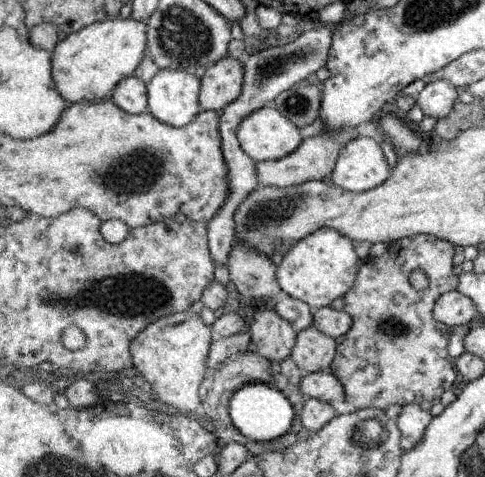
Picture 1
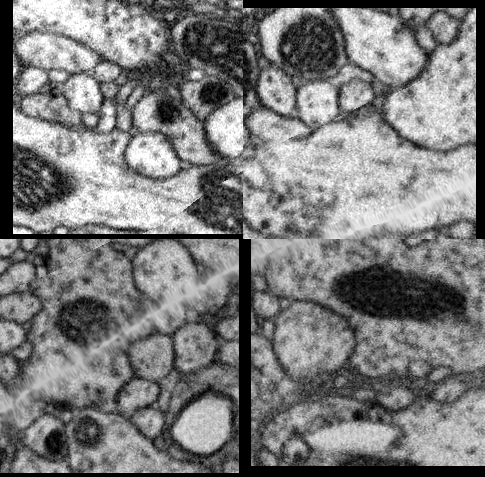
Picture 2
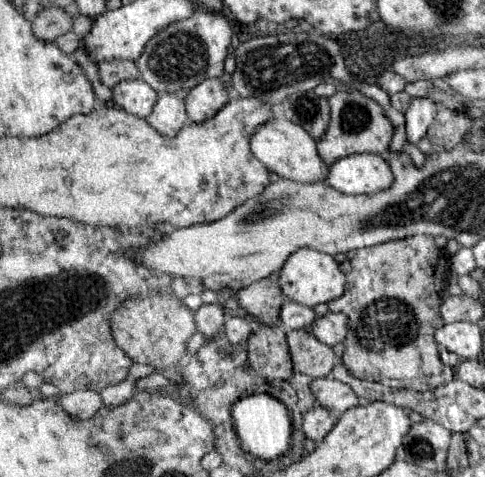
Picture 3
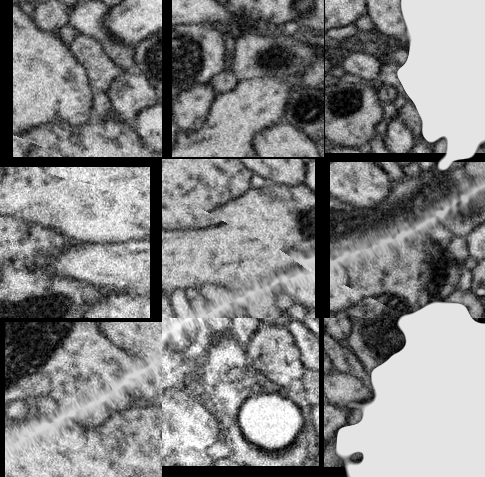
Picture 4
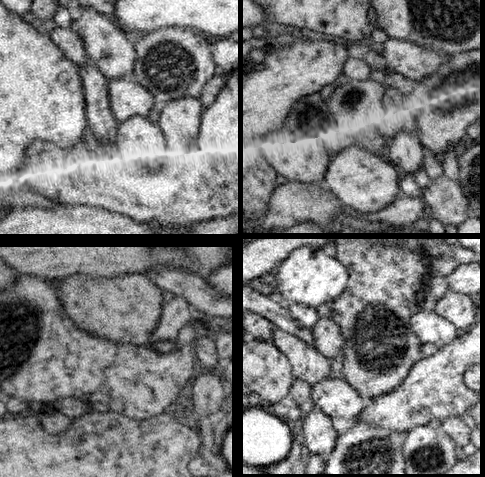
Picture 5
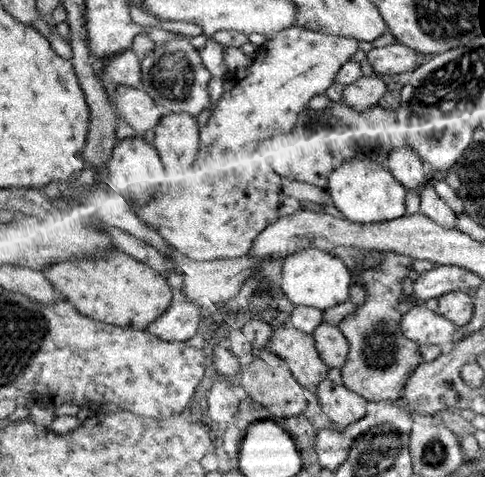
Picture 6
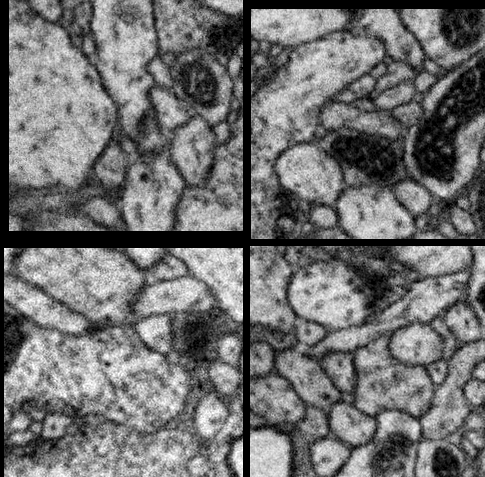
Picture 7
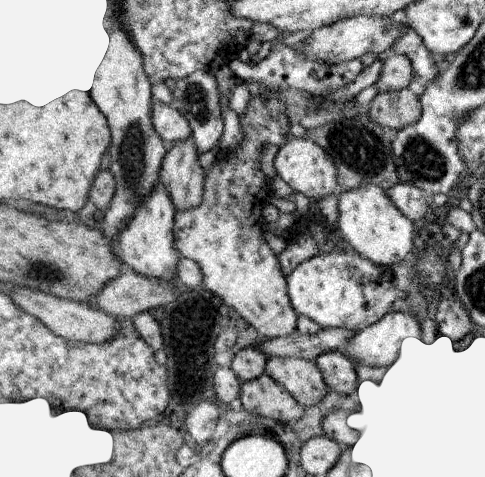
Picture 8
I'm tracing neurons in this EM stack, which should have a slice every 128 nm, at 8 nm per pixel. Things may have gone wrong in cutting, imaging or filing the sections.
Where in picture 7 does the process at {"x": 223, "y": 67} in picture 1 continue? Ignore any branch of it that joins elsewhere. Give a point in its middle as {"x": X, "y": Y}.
{"x": 193, "y": 147}

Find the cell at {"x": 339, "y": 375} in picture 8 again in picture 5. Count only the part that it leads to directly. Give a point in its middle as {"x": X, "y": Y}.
{"x": 328, "y": 338}

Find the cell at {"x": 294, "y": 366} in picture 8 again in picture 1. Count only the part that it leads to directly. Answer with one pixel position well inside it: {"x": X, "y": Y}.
{"x": 314, "y": 351}

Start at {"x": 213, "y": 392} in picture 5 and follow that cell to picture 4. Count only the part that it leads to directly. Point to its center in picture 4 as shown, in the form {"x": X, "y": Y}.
{"x": 227, "y": 355}

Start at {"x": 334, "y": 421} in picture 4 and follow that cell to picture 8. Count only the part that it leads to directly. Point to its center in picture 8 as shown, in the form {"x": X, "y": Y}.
{"x": 319, "y": 455}

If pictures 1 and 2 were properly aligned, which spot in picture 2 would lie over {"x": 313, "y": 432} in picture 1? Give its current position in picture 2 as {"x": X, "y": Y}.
{"x": 152, "y": 436}

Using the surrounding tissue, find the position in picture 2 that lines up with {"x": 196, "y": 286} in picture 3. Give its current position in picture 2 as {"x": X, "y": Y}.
{"x": 280, "y": 283}

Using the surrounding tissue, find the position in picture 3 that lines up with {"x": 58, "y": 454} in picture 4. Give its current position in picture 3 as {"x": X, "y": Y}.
{"x": 40, "y": 449}

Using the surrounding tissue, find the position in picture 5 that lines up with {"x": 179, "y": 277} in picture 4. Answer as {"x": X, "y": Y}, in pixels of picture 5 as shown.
{"x": 177, "y": 279}

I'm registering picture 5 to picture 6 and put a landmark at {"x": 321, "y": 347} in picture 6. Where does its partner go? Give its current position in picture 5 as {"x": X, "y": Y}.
{"x": 318, "y": 349}

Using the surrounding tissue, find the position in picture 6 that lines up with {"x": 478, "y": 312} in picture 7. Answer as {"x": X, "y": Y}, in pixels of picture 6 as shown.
{"x": 472, "y": 298}

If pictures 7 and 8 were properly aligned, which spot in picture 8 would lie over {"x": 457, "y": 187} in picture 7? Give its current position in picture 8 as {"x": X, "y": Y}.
{"x": 449, "y": 179}

